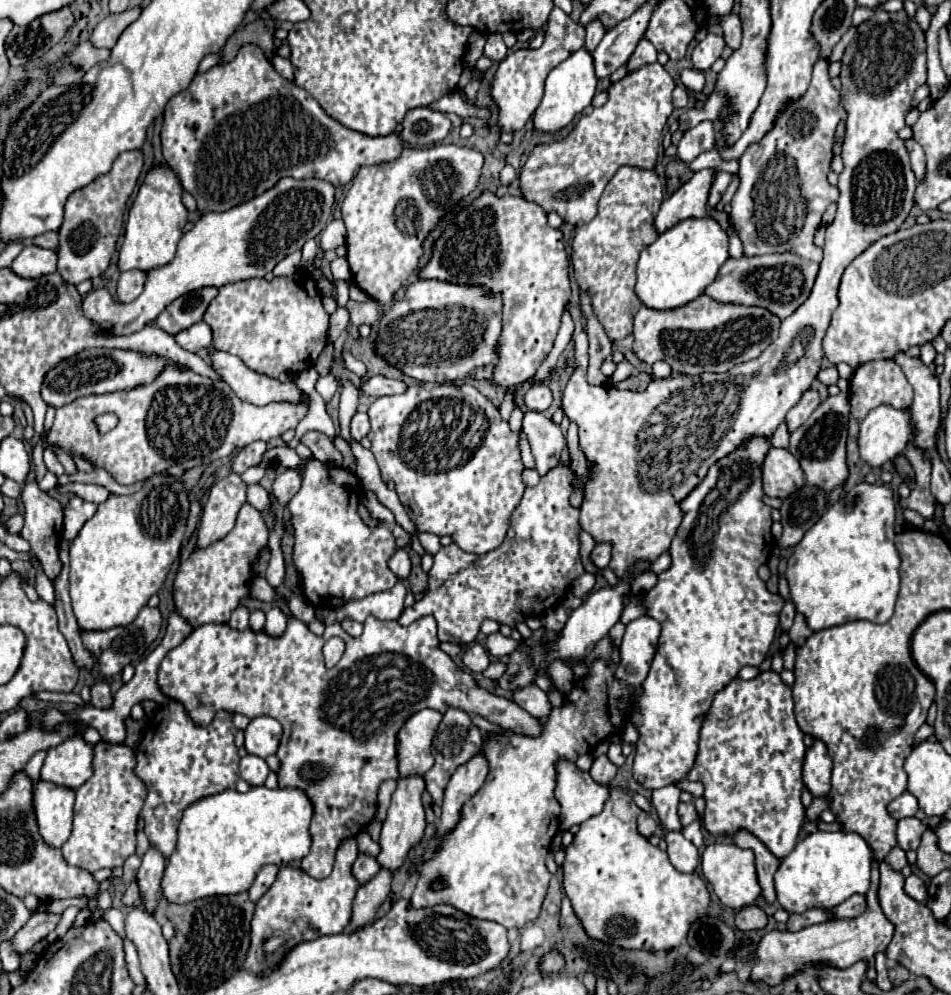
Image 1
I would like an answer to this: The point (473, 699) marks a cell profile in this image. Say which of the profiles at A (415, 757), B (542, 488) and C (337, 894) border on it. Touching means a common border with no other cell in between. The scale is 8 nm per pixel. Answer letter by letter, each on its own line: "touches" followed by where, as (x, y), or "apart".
A: touches (402, 726)
B: touches (419, 619)
C: touches (333, 865)

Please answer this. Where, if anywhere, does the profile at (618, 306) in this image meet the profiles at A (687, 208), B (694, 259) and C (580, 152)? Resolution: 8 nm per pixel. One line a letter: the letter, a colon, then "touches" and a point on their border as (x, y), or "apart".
A: touches (654, 216)
B: touches (636, 268)
C: touches (606, 185)

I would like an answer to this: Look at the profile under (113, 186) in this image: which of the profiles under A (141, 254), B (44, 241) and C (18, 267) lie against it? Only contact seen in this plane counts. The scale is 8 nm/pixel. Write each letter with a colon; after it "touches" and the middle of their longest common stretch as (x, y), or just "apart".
A: touches (124, 221)
B: touches (58, 240)
C: touches (57, 260)

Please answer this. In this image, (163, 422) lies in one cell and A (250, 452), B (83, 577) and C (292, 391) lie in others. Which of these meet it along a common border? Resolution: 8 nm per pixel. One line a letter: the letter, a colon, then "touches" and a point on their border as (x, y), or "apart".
A: touches (248, 443)
B: touches (154, 474)
C: touches (255, 403)

